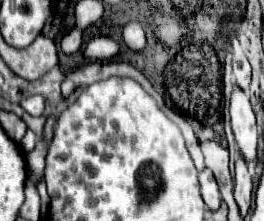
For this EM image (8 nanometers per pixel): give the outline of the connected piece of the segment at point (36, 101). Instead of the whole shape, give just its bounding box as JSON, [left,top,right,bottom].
[19,95,45,117]

